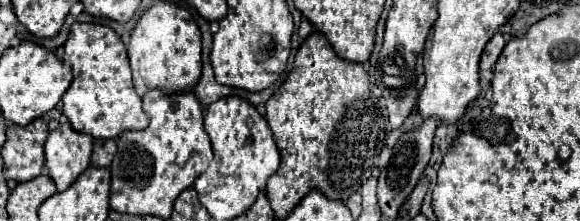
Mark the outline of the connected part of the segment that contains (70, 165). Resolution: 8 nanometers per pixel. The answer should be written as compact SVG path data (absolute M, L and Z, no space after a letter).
M62 115L60 125L46 139L46 169L58 191L68 189L76 177L90 165L94 139L88 133L78 133Z

